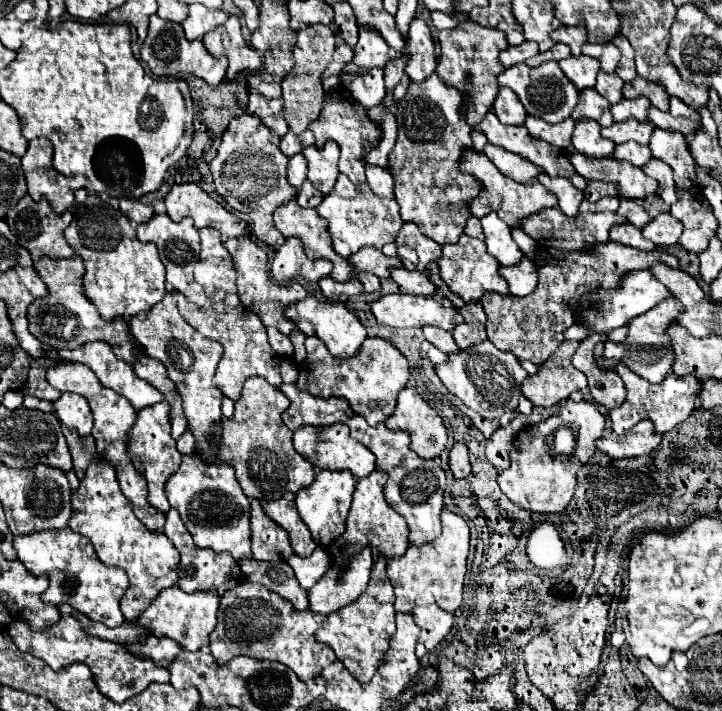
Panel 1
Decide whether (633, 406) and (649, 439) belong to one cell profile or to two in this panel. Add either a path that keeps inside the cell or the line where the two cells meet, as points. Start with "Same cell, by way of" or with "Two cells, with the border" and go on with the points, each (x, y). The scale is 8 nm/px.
Two cells, with the border (613, 432), (622, 436), (636, 423), (650, 420), (654, 424), (655, 430), (663, 434)

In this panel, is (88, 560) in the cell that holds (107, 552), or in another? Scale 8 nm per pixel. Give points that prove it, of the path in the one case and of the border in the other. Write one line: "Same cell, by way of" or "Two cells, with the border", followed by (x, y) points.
Two cells, with the border (68, 527), (74, 533), (89, 539), (92, 547), (96, 550), (98, 559), (105, 566), (119, 567), (121, 570), (124, 570), (128, 576), (128, 586)

